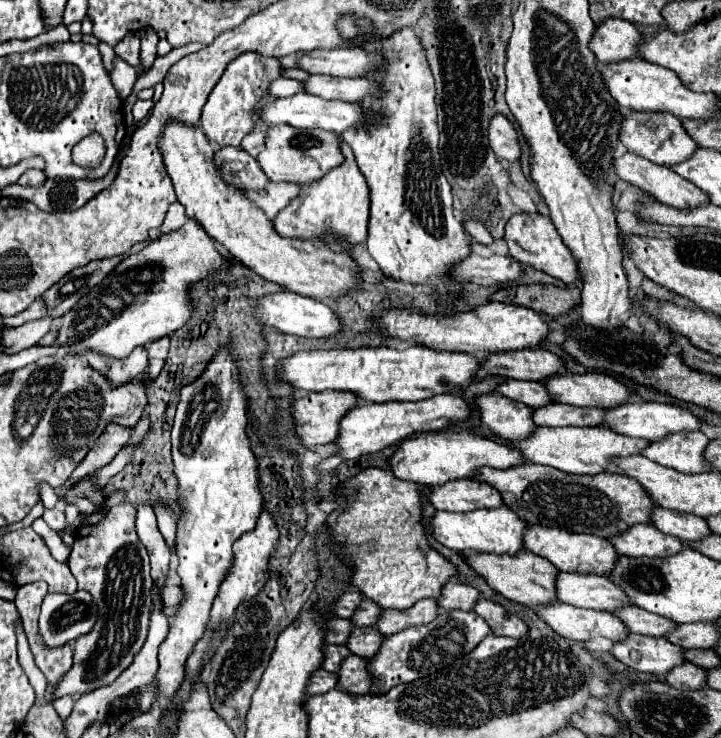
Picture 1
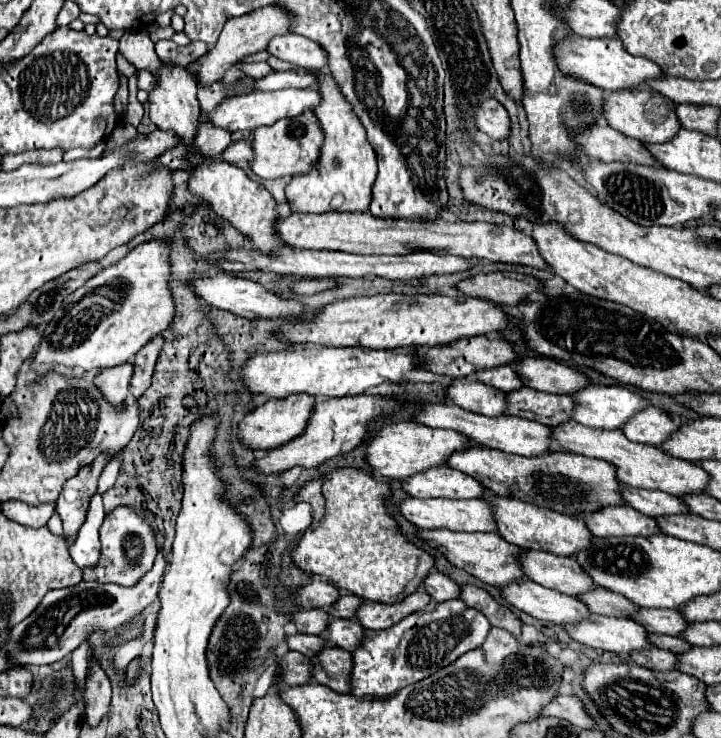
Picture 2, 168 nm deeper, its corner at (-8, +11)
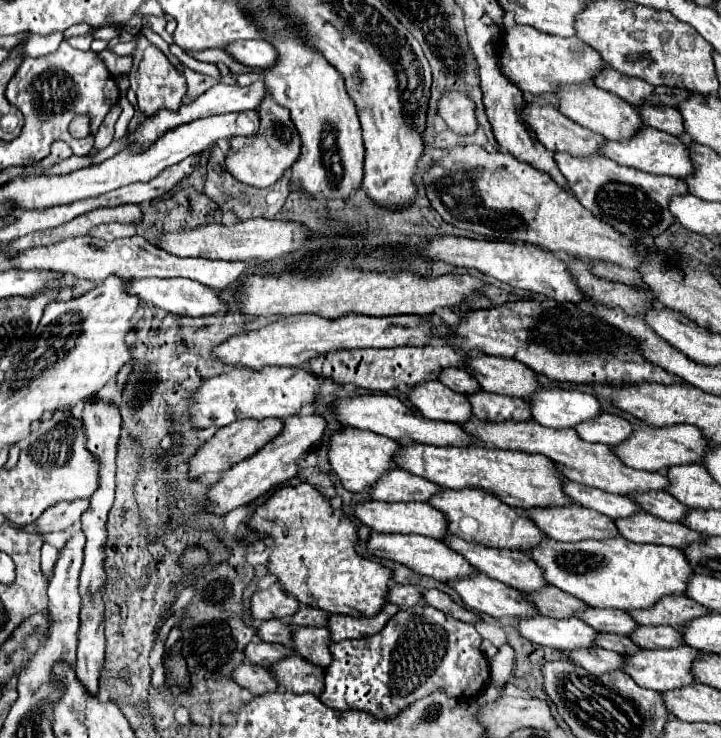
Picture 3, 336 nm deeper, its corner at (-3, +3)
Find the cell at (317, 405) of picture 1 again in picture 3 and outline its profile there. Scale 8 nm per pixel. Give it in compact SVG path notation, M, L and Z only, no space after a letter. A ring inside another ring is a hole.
M245 419L245 421L235 421L233 425L227 425L225 429L217 431L211 439L205 441L205 445L197 451L197 455L189 461L189 477L197 479L209 471L213 473L223 473L231 469L235 463L249 459L255 455L259 449L263 449L269 441L273 441L281 431L283 431L283 421L281 419Z

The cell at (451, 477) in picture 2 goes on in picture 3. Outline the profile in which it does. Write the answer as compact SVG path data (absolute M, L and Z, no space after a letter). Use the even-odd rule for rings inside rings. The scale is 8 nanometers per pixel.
M393 469L391 473L385 473L373 487L373 499L387 501L387 503L409 503L409 501L429 501L441 491L439 485L433 481L427 481L423 477L417 477L403 469Z

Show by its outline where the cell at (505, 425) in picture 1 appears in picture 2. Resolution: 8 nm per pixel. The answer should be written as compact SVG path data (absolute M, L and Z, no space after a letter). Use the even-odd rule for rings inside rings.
M460 377L452 379L450 385L446 387L446 399L450 399L454 405L464 407L472 413L478 415L488 415L488 417L498 417L500 413L504 415L506 409L506 393L488 387L474 377Z

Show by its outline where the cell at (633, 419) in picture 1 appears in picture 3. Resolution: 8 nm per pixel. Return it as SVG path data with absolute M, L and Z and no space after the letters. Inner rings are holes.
M549 387L531 397L533 419L551 429L567 429L591 421L603 413L601 401L583 391Z

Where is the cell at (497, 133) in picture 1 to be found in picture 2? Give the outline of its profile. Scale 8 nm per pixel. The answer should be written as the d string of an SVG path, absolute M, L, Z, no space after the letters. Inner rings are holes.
M484 99L476 107L476 125L482 133L486 133L492 139L508 139L510 131L510 119L506 109L496 99Z

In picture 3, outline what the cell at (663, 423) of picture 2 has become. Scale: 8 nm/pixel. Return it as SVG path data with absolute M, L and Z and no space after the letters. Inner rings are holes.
M603 413L603 417L599 417L595 421L587 421L583 425L577 425L575 431L585 441L617 447L619 443L623 443L625 439L629 439L633 435L633 425L621 415Z

